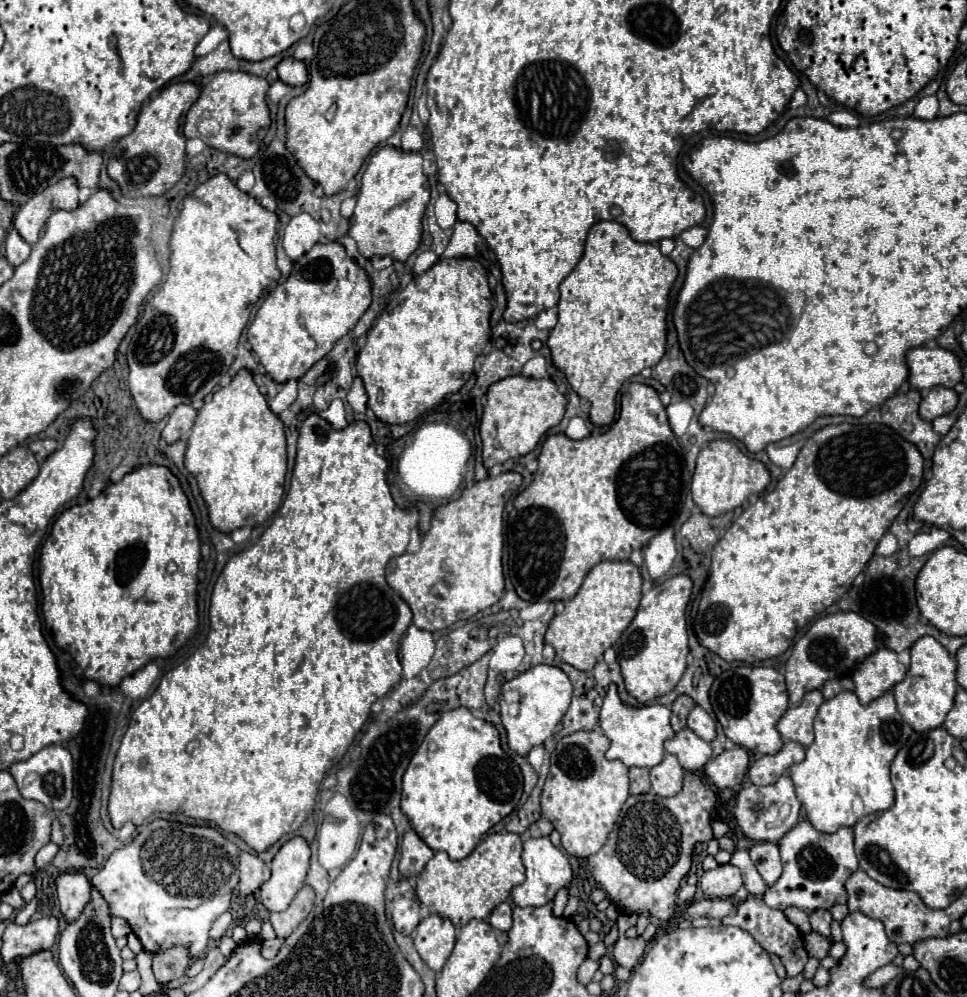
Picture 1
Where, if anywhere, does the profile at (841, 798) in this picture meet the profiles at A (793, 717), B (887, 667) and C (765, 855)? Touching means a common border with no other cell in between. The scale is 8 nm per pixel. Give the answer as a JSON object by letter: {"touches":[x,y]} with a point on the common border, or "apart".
{"A":{"touches":[812,725]},"B":{"touches":[872,700]},"C":"apart"}

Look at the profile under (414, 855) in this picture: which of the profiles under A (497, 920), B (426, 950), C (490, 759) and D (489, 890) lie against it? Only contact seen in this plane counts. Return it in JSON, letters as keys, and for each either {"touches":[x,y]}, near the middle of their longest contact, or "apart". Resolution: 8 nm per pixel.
{"A":"apart","B":"apart","C":{"touches":[422,840]},"D":{"touches":[425,866]}}

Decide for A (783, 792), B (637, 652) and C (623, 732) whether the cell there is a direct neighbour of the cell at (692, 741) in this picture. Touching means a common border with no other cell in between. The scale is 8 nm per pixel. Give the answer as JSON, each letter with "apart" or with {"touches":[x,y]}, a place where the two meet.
{"A":"apart","B":"apart","C":{"touches":[668,740]}}

